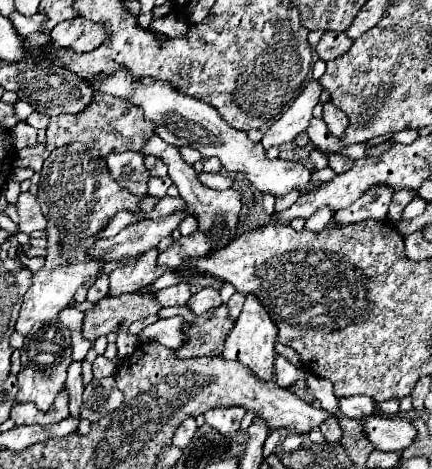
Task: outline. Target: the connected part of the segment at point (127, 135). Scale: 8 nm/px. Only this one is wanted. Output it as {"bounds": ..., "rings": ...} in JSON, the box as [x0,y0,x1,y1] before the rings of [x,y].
{"bounds":[45,94,153,157],"rings":[[[93,94],[93,103],[79,115],[57,115],[51,117],[49,127],[47,127],[47,139],[45,147],[53,151],[55,147],[69,145],[69,143],[85,143],[89,149],[101,151],[105,157],[111,151],[139,151],[143,141],[153,135],[153,123],[143,119],[143,113],[135,109],[133,105],[109,97],[109,95]]]}

